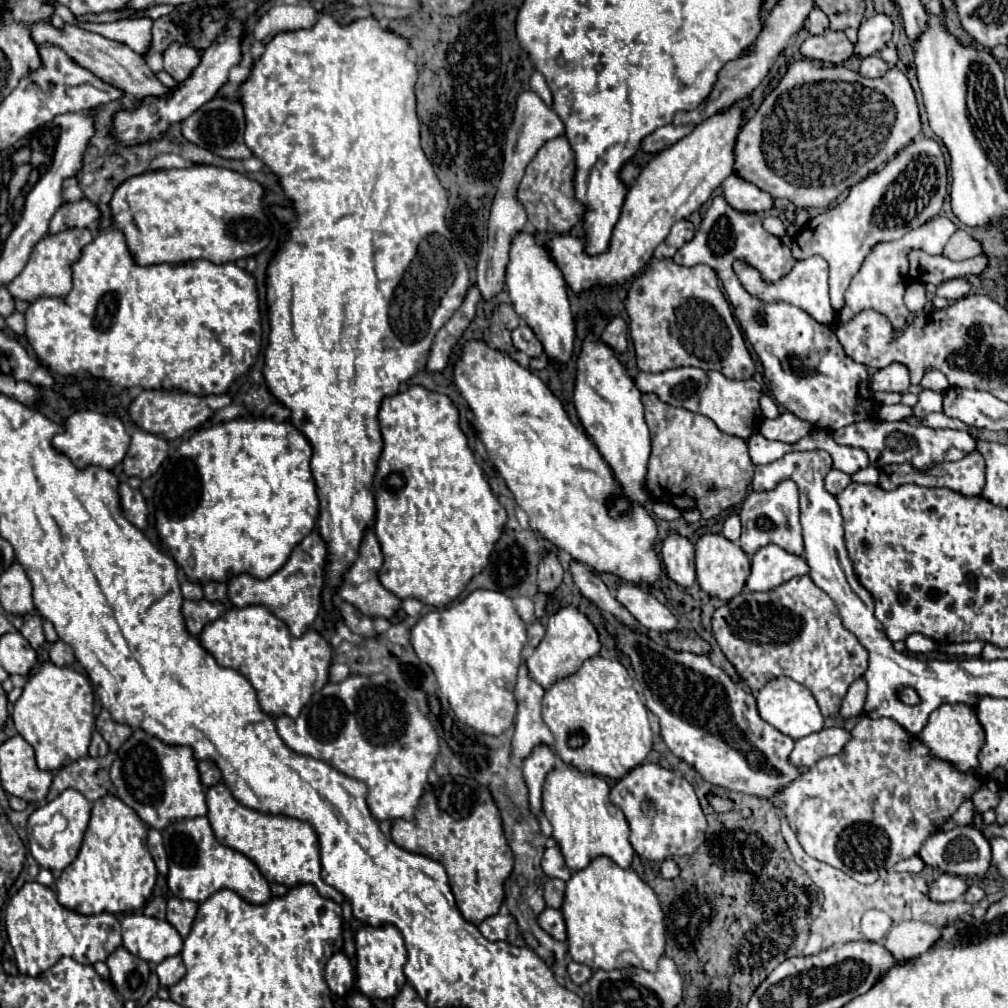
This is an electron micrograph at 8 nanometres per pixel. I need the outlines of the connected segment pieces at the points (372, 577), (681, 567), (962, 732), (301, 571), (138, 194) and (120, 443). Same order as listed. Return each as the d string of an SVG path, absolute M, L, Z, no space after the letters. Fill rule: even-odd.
M367 530L365 532L365 538L363 538L363 544L359 548L359 558L357 562L345 572L343 576L343 586L339 588L339 596L341 600L353 604L357 610L361 610L365 616L371 616L371 618L391 618L395 616L395 612L399 610L401 606L401 600L391 594L389 590L385 590L379 582L379 568L383 564L383 554L381 554L381 546L373 534L373 530Z
M671 532L661 548L663 568L669 580L673 580L677 586L691 588L695 582L695 550L693 544L679 536L677 532Z
M943 704L939 706L939 710L935 710L929 720L927 726L923 726L923 730L917 734L919 742L923 742L923 746L927 746L929 754L933 758L945 760L949 764L953 764L959 772L963 774L973 774L979 778L977 768L979 768L979 750L985 744L983 738L983 728L979 726L977 714L973 706L967 704Z
M313 530L295 550L291 552L287 564L277 570L267 580L257 580L249 574L239 574L229 580L229 600L237 606L265 606L271 610L279 620L283 620L289 632L299 638L307 632L321 610L321 588L323 588L323 564L325 564L325 542L321 540L319 532Z
M195 164L191 168L157 170L129 178L115 188L109 208L115 228L125 234L129 254L139 266L163 262L183 264L199 258L205 258L213 264L227 264L253 256L269 244L269 218L263 212L261 198L263 188L255 180L249 180L243 174L227 168Z
M79 410L73 412L65 422L63 422L63 432L55 434L51 440L51 446L65 454L77 468L87 468L87 466L101 466L107 470L113 470L123 458L129 448L129 434L125 432L125 426L121 424L119 418L93 412L93 410Z

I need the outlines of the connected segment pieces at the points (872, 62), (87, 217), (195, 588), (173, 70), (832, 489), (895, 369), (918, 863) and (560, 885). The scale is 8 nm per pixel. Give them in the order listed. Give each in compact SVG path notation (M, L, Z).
M867 56L861 60L861 68L859 74L865 78L879 78L889 70L889 64L885 60L881 60L879 56Z
M85 198L73 204L63 204L51 218L49 234L59 234L59 230L71 230L71 228L87 228L97 218L99 218L97 206L87 202Z
M183 582L181 584L181 592L183 592L185 600L203 600L203 588L199 584Z
M171 44L163 52L165 60L165 72L171 74L177 82L183 82L199 64L199 52L193 46L183 44Z
M831 470L831 472L827 474L827 478L825 478L825 490L827 490L829 494L837 496L849 482L851 482L851 478L849 478L847 474L843 474L843 472L839 472L839 470Z
M893 362L891 366L885 366L883 370L877 370L871 376L869 386L871 386L871 390L905 392L909 388L909 370L903 364Z
M911 856L911 858L907 858L907 860L895 864L895 870L897 870L897 872L911 872L911 874L917 874L917 872L921 872L923 868L925 868L925 862L923 862L919 856Z
M549 878L545 882L545 902L549 908L559 910L563 904L563 894L565 894L565 882L559 878Z

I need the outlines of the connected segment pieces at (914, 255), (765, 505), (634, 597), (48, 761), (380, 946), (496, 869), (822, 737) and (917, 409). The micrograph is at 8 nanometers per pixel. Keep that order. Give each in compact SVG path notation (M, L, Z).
M911 250L909 258L909 278L915 282L931 282L939 286L945 280L965 278L965 276L979 276L989 266L989 256L979 254L969 260L953 262L945 256L927 256L923 250Z
M785 480L775 490L769 490L769 492L751 490L741 504L739 516L741 516L741 522L743 522L739 546L747 554L755 554L761 546L776 544L791 554L802 555L804 543L800 524L799 492L797 492L795 482Z
M621 586L617 588L617 600L647 630L655 630L661 634L677 630L677 618L673 616L673 612L665 604L661 604L653 594L645 592L643 588Z
M45 662L33 672L23 688L23 694L13 704L13 722L17 732L33 746L37 766L47 772L59 770L63 762L75 760L87 754L93 718L93 688L89 680L71 666L55 666Z
M363 926L355 936L355 948L357 948L355 952L357 978L353 990L361 992L363 996L379 998L379 1000L393 998L395 994L399 994L403 984L407 982L403 974L403 966L407 962L407 950L399 930L395 926L381 926L381 928Z
M443 776L421 796L415 828L419 834L417 852L445 866L461 916L477 926L497 914L505 896L503 882L513 870L513 854L503 836L501 816L491 792L475 780Z
M823 728L819 734L809 734L807 738L795 740L791 750L791 764L811 768L817 760L825 756L839 754L849 742L849 732L843 728Z
M921 390L917 394L917 404L913 406L913 414L917 418L923 418L931 412L943 412L943 394L933 390Z

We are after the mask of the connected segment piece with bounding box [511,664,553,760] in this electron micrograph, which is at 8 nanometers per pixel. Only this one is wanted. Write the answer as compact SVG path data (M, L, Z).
M527 666L519 668L519 678L515 686L517 716L515 716L515 734L511 738L511 754L519 760L531 756L539 746L553 748L553 734L547 730L547 724L541 718L541 698L545 690L527 676Z

